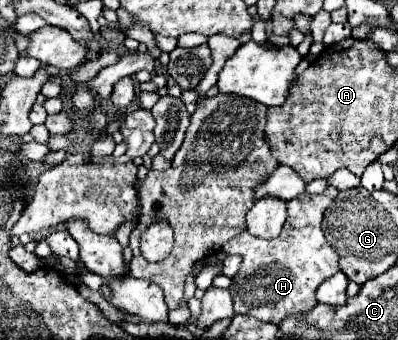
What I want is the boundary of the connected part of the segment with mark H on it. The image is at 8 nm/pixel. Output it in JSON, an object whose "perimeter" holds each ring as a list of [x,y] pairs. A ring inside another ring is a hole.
{"perimeter":[[[328,186],[322,194],[300,194],[288,202],[288,220],[276,238],[256,238],[248,230],[240,232],[224,252],[240,254],[242,264],[238,274],[232,278],[230,294],[234,294],[234,312],[248,314],[260,322],[280,324],[288,314],[310,310],[318,304],[316,288],[334,276],[338,268],[338,254],[326,242],[322,232],[322,218],[326,208],[336,198],[336,188]]]}

